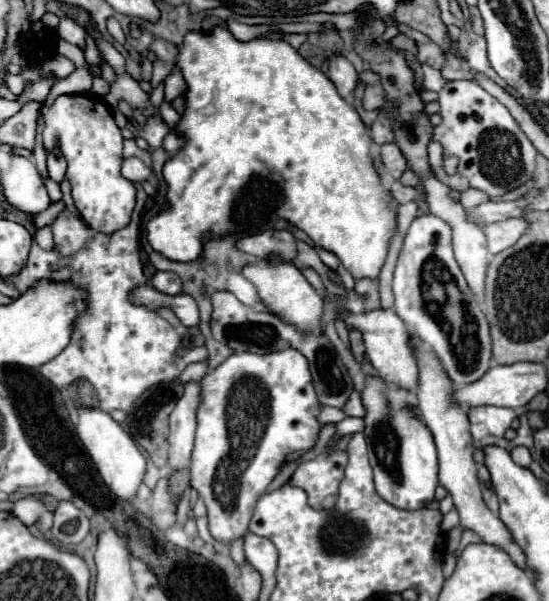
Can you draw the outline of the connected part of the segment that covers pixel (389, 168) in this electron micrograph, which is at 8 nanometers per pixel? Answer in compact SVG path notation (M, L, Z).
M383 144L381 146L381 170L387 178L393 178L393 180L399 180L401 174L407 170L407 160L405 156L401 154L401 150L397 148L397 144Z

